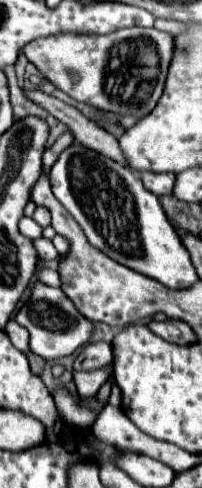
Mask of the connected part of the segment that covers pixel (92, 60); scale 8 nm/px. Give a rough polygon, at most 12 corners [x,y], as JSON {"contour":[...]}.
{"contour":[[157,28],[23,48],[71,98],[121,116],[159,102],[175,38]]}

